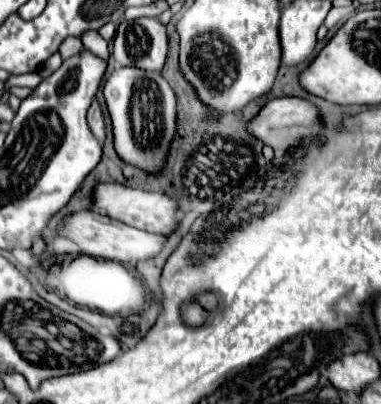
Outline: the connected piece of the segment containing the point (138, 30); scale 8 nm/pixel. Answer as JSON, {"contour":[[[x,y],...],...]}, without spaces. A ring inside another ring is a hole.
{"contour":[[[158,18],[122,20],[114,36],[112,56],[118,66],[136,66],[140,70],[160,72],[168,54],[166,26]]]}

